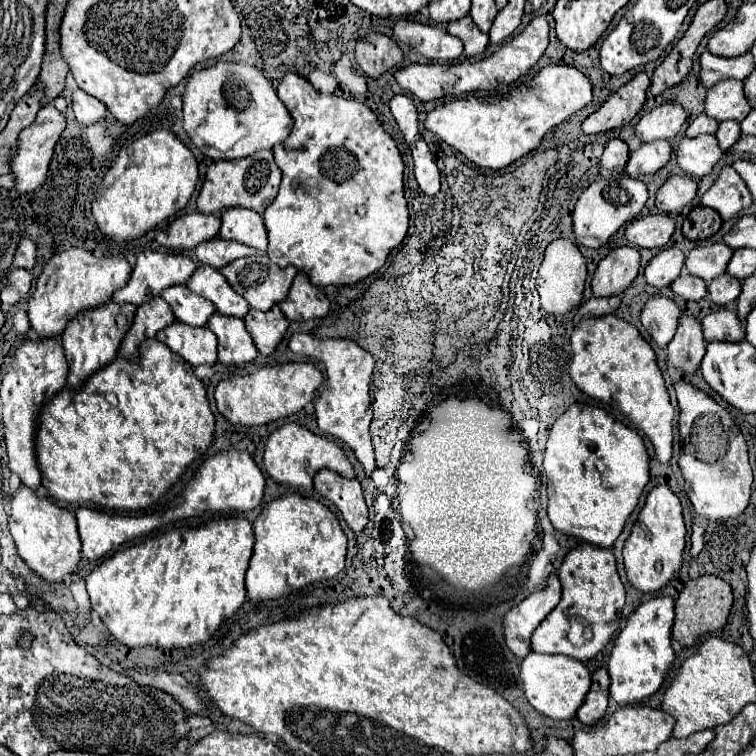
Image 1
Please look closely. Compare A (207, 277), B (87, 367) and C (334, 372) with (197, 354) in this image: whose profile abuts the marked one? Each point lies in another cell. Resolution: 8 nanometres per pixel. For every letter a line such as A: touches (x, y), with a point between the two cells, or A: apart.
A: apart
B: apart
C: apart

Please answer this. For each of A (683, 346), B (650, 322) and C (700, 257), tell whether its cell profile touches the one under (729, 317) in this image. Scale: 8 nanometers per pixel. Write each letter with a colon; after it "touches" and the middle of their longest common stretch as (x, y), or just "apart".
A: touches (703, 331)
B: apart
C: apart

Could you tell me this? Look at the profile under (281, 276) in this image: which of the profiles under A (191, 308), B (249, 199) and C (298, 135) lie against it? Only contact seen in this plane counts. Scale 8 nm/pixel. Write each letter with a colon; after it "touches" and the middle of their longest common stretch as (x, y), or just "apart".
A: apart
B: apart
C: touches (280, 266)

